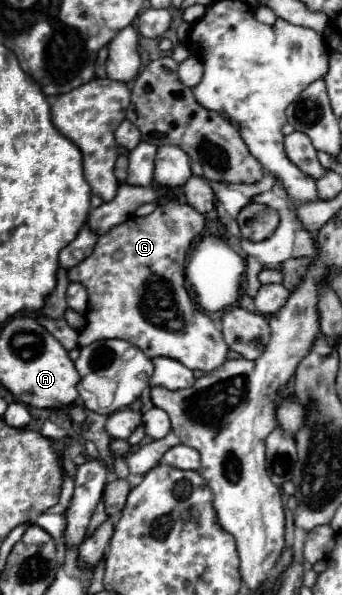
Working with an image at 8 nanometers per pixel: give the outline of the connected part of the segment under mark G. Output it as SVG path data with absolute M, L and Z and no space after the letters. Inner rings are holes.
M173 199L157 205L147 217L131 217L99 235L93 253L69 269L69 279L85 285L89 293L87 325L79 333L79 345L85 347L101 339L123 339L139 347L149 359L163 355L205 373L221 367L229 359L231 349L225 345L221 329L193 305L185 289L187 251L203 229L205 217L191 205ZM101 257L119 257L123 265L105 271L99 263Z

